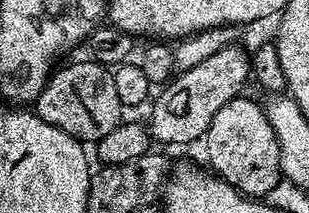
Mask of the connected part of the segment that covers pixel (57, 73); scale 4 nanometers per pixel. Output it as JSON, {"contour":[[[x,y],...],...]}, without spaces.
{"contour":[[[73,62],[70,66],[54,69],[39,92],[35,112],[47,124],[55,124],[82,144],[96,144],[123,121],[123,107],[113,79],[114,71],[99,62]]]}

